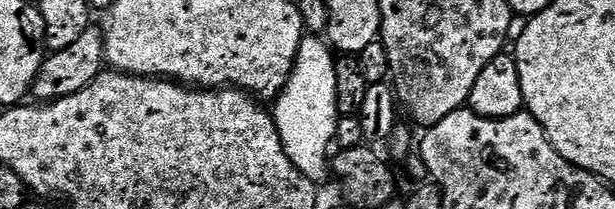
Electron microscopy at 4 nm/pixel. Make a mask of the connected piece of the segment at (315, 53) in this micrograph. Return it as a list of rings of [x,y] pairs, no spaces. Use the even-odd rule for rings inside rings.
[[[304,37],[300,41],[300,51],[296,57],[292,75],[284,85],[284,91],[274,102],[274,106],[276,106],[276,110],[274,109],[276,127],[278,128],[278,136],[282,140],[282,148],[286,152],[286,156],[290,156],[294,168],[298,168],[298,172],[302,172],[302,176],[306,176],[311,182],[317,184],[323,183],[323,178],[329,177],[330,174],[330,153],[328,154],[328,149],[333,149],[333,138],[338,119],[336,93],[334,92],[335,67],[336,58],[330,49],[329,43],[323,37]]]

